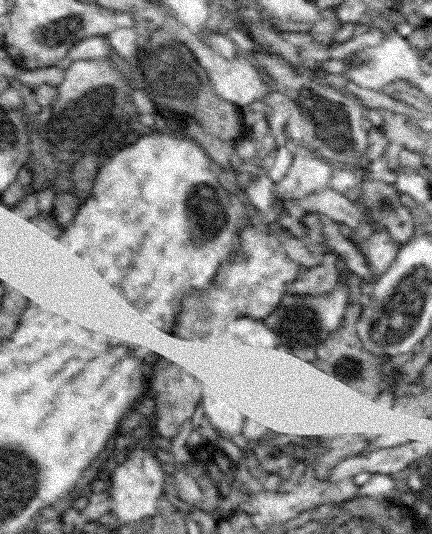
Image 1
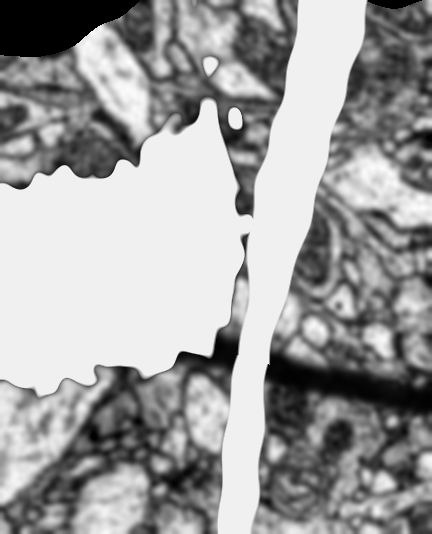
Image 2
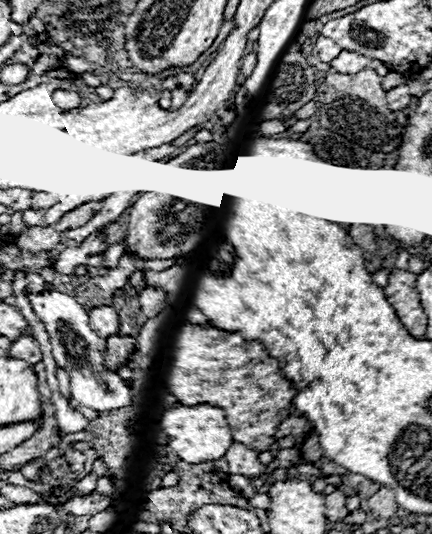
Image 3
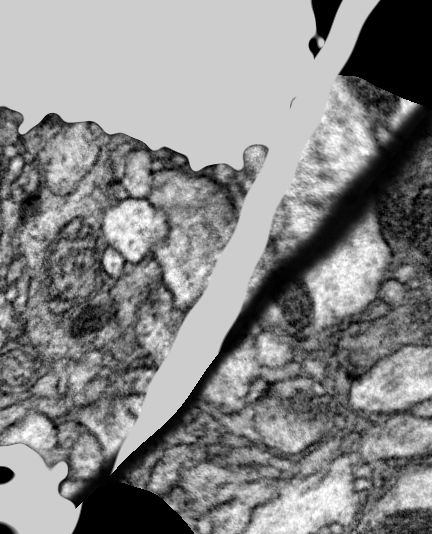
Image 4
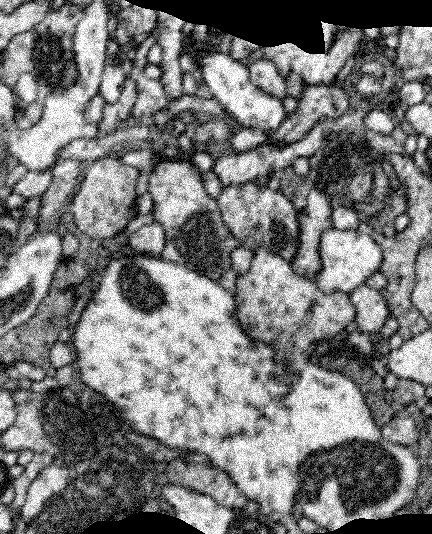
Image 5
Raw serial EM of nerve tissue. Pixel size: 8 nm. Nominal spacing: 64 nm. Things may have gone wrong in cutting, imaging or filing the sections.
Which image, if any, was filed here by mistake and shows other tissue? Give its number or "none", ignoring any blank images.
none

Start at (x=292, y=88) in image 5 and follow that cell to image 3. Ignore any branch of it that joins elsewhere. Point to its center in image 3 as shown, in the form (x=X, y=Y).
(x=27, y=350)

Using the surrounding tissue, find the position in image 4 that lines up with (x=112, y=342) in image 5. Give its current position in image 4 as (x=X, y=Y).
(x=344, y=275)

